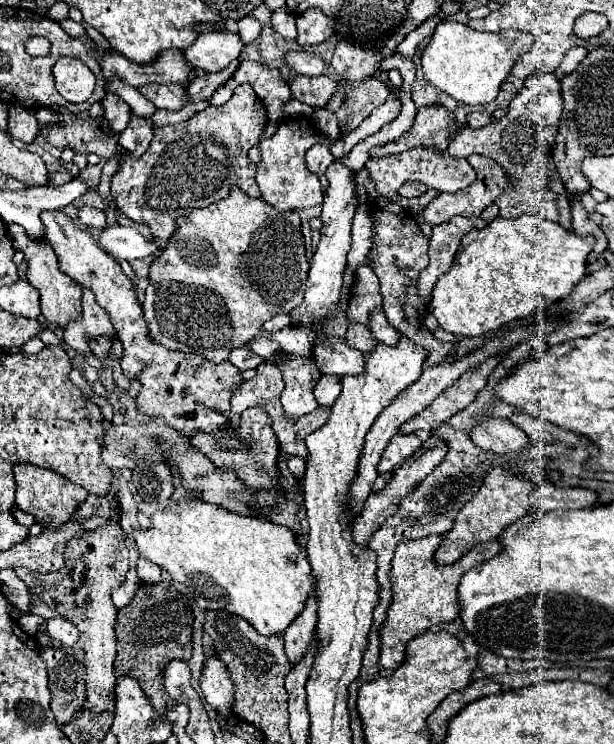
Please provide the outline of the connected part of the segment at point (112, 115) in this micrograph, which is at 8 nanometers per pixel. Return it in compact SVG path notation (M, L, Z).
M106 90L102 106L104 106L104 116L106 116L110 128L116 132L122 132L128 126L128 110L130 108L126 106L126 102L120 96L116 96L114 92Z

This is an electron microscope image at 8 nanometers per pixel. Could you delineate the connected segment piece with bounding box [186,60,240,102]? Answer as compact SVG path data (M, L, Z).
M234 60L232 64L228 64L226 70L218 72L218 74L200 74L196 76L188 86L186 86L186 96L188 102L202 102L202 100L210 100L210 96L216 92L218 86L222 86L238 68L238 60Z

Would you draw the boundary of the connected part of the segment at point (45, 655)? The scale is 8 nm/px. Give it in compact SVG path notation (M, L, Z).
M42 648L40 656L48 666L48 690L52 694L50 708L58 726L64 726L86 702L84 664L74 660L70 650L64 648Z

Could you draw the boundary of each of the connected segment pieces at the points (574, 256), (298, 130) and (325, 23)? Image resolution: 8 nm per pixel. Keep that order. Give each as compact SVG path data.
M522 214L518 218L494 218L486 228L472 230L462 238L462 246L452 262L448 274L440 276L432 292L430 312L436 316L440 328L454 336L482 336L498 330L500 326L530 316L536 310L548 310L552 304L572 292L572 288L586 274L586 260L592 252L594 238L580 238L568 232L558 222L538 218L534 214Z
M284 118L278 124L278 130L270 138L262 138L258 142L262 160L258 164L256 182L262 192L262 200L274 206L276 210L300 210L323 203L323 192L320 180L306 166L306 152L312 144L320 142L318 130L308 118Z
M310 8L298 16L296 26L298 26L296 42L304 48L310 48L328 40L334 34L336 22L328 18L324 12L320 12L318 8Z

